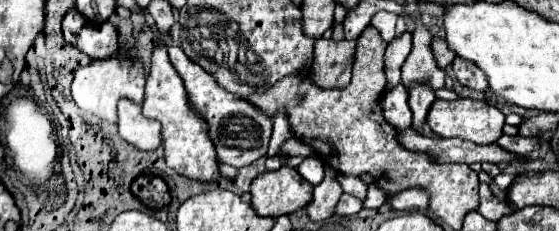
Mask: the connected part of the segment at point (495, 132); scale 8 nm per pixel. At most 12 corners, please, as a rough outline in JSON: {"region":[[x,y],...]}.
{"region":[[436,100],[426,122],[442,138],[492,144],[504,114],[482,100]]}

